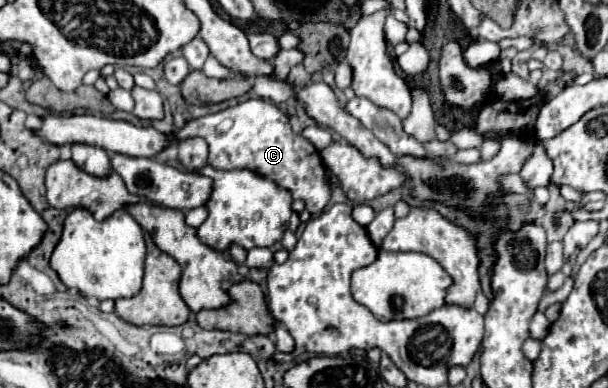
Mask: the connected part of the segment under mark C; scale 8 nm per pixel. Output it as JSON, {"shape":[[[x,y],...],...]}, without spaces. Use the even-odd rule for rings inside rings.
{"shape":[[[249,99],[225,111],[205,115],[181,129],[179,139],[189,135],[203,137],[209,143],[209,165],[215,169],[249,169],[267,179],[273,179],[281,187],[293,191],[293,199],[303,199],[311,215],[321,213],[331,201],[331,185],[325,177],[325,167],[321,163],[319,151],[301,135],[291,131],[287,115],[265,99]],[[221,121],[229,121],[229,131],[219,133],[217,127]]]}

